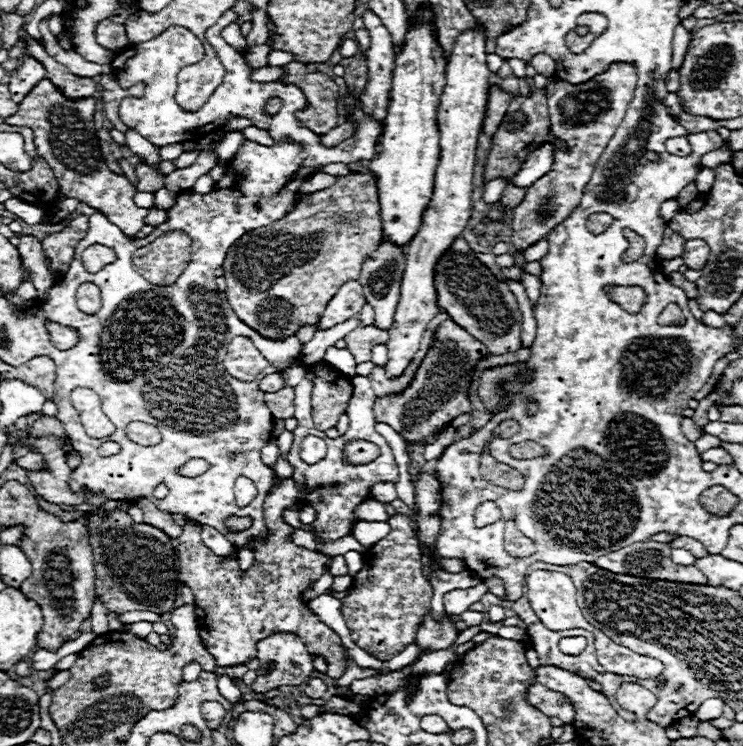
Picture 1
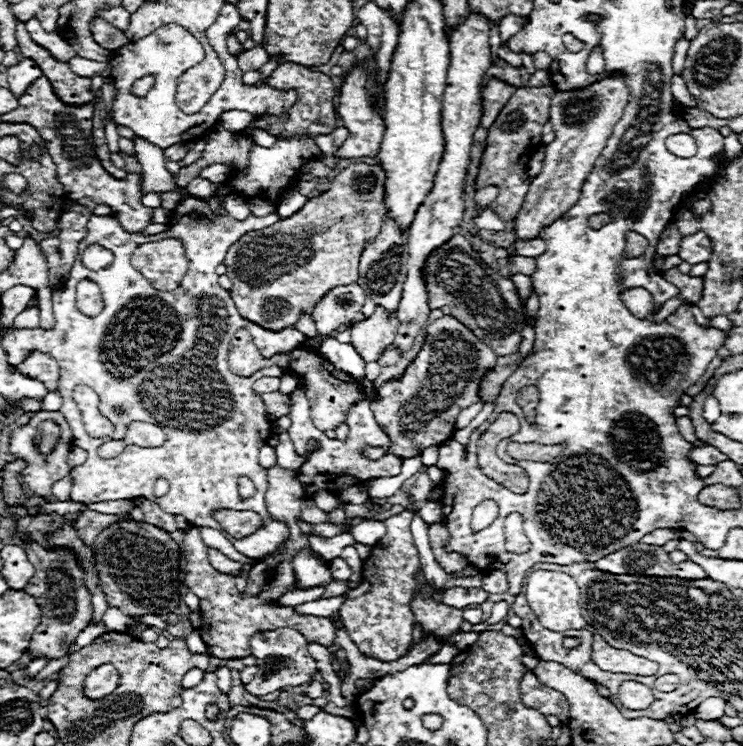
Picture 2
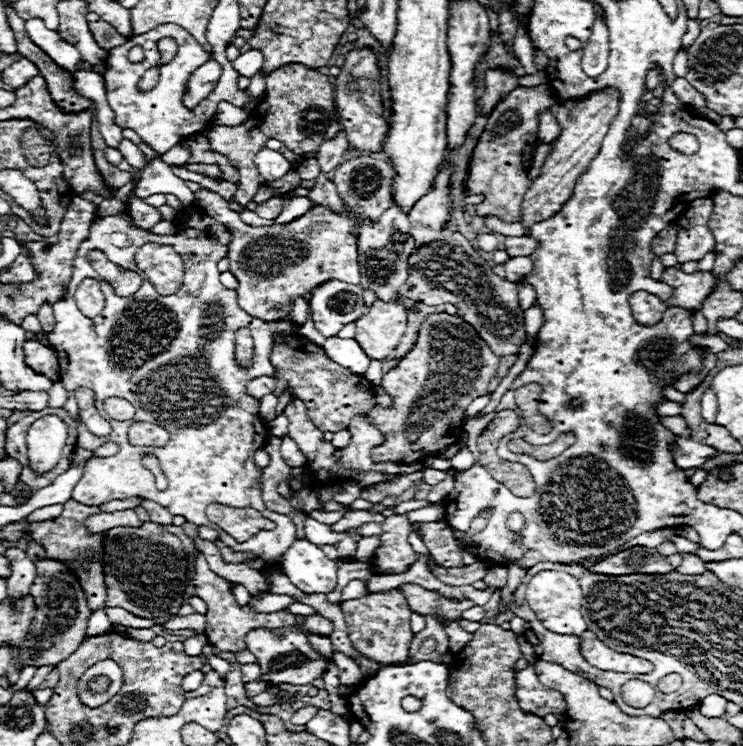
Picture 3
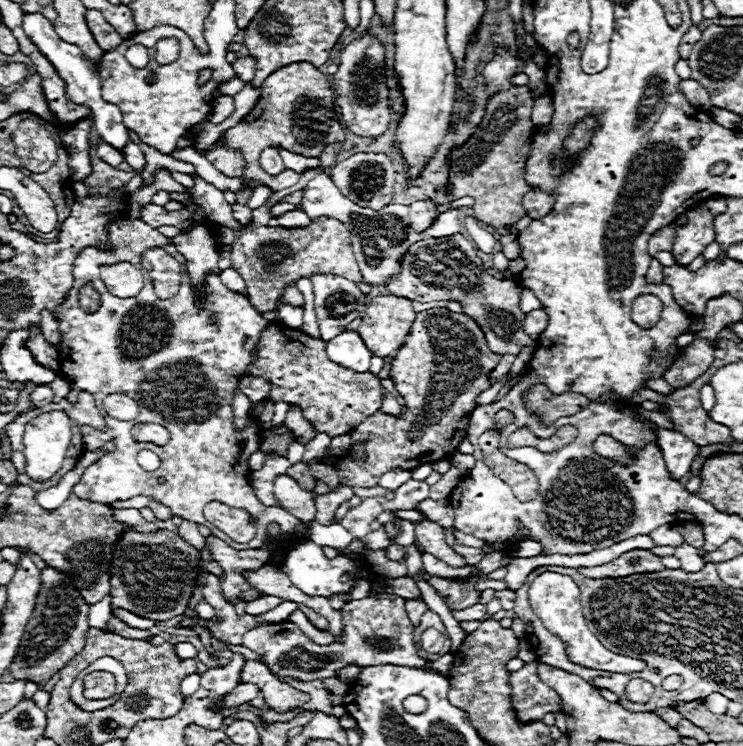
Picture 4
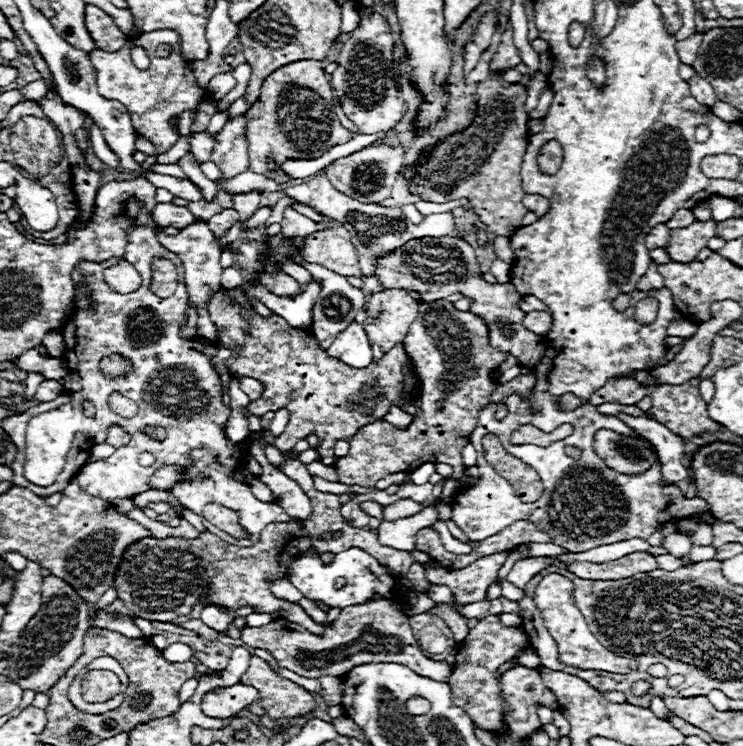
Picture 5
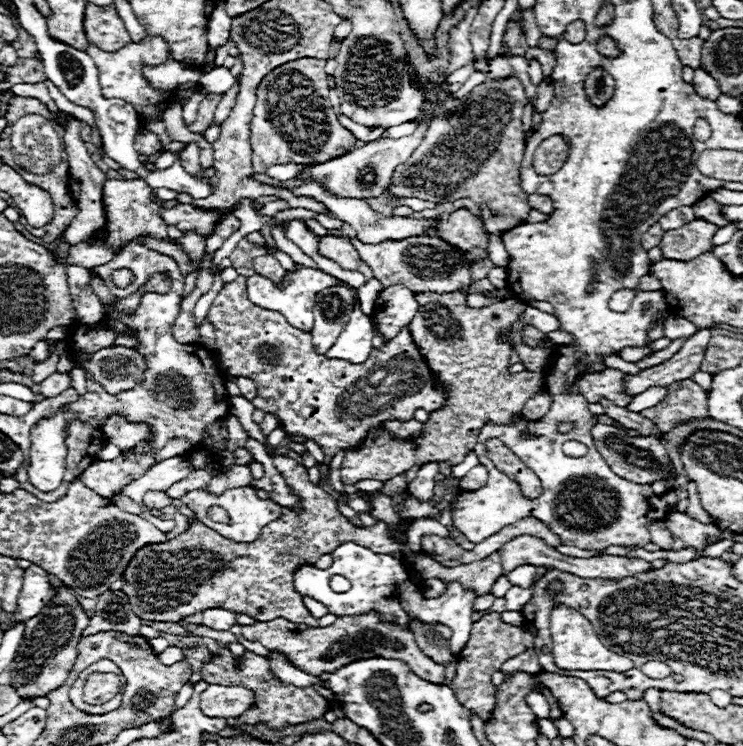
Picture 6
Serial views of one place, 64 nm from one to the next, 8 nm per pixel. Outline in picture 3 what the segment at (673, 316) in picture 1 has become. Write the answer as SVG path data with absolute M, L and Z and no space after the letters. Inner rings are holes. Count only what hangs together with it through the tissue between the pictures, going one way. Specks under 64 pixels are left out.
M678 266L664 270L664 282L668 282L674 288L674 296L668 302L662 302L662 308L674 304L686 310L702 310L702 302L718 284L712 272L686 274Z

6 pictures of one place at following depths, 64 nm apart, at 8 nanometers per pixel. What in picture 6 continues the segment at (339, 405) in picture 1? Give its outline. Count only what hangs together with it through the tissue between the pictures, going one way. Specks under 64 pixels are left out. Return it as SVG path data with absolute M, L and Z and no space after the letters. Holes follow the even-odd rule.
M238 276L234 282L224 284L208 310L208 320L214 326L216 334L216 362L218 368L228 376L246 376L256 382L258 396L252 404L264 412L272 412L280 418L286 432L306 436L320 444L330 460L338 452L358 450L370 430L380 428L386 420L412 420L416 410L434 412L444 406L446 396L444 388L428 368L426 358L416 346L410 328L404 326L396 338L382 342L382 346L372 348L366 362L352 364L346 360L330 360L326 356L316 354L312 346L312 336L302 332L286 322L286 318L278 312L258 308L250 304L246 298L246 276Z

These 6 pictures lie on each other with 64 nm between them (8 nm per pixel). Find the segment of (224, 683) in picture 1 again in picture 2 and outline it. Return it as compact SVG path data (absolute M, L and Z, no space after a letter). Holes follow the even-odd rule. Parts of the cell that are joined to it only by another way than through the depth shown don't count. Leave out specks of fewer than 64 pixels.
M218 666L216 668L216 676L218 676L218 688L222 688L224 692L228 692L230 690L230 682L232 682L230 670L226 666Z

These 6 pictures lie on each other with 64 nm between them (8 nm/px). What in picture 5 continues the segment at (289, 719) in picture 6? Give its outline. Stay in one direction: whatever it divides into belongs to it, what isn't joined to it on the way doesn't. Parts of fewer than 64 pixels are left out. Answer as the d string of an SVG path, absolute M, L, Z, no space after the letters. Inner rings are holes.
M258 656L250 658L250 666L240 678L240 684L248 684L258 690L266 716L274 720L306 716L316 708L316 700L306 688L278 676Z

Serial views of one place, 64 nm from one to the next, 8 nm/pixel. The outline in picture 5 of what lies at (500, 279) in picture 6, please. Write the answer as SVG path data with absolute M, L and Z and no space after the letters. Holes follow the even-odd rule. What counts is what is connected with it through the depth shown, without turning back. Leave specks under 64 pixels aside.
M494 260L492 268L490 268L490 274L496 278L496 284L504 284L504 282L510 282L510 264L502 262L502 260Z

